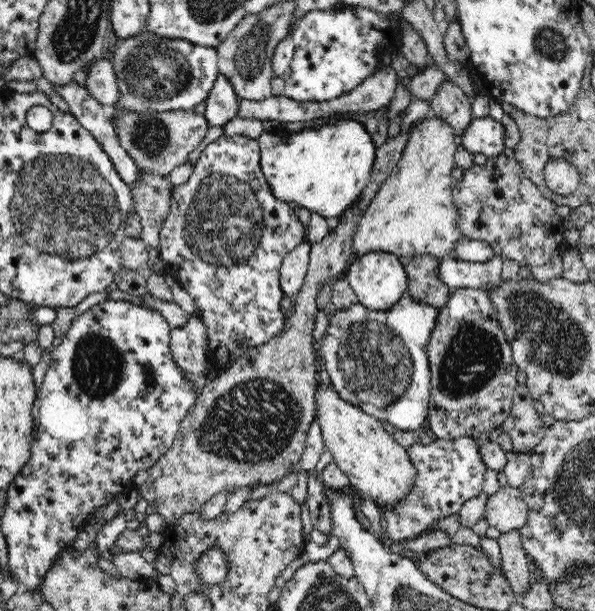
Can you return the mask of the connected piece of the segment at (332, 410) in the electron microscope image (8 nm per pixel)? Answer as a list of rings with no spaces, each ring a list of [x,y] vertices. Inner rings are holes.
[[[325,385],[319,386],[316,390],[316,421],[321,426],[326,450],[333,454],[335,463],[347,475],[351,486],[363,492],[382,510],[398,505],[414,491],[417,469],[411,462],[406,448],[383,429],[383,422],[345,402],[332,387],[326,388]]]

